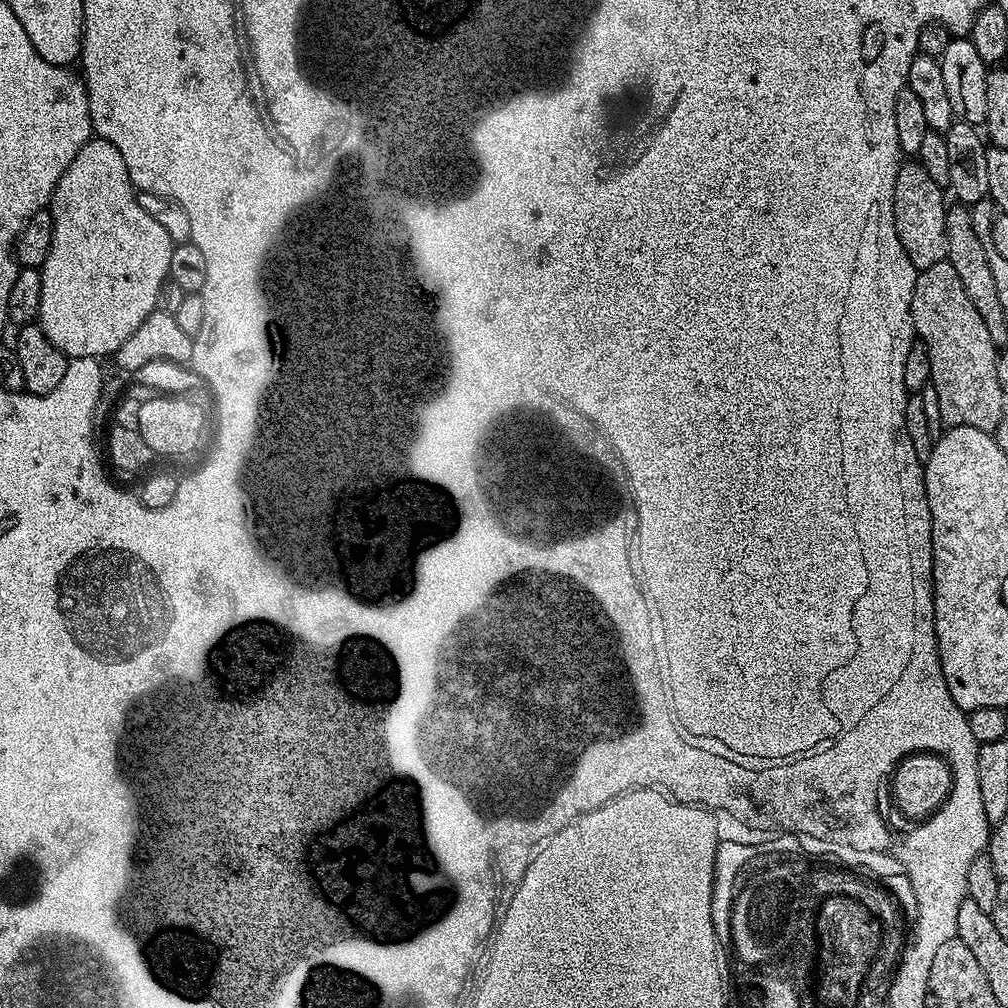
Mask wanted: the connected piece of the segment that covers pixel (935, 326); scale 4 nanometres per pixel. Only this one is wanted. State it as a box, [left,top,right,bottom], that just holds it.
[912,259,1006,433]

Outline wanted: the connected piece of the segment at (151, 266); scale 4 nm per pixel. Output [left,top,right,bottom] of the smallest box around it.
[38,138,174,358]

